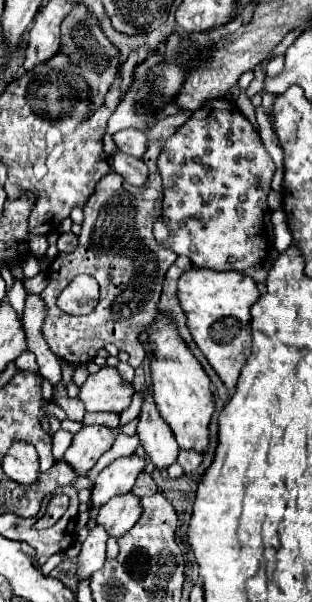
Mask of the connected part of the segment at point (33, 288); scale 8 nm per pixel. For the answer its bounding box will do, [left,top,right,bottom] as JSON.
[25,274,47,294]

